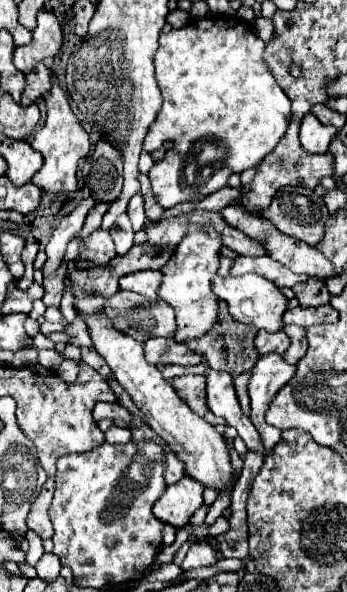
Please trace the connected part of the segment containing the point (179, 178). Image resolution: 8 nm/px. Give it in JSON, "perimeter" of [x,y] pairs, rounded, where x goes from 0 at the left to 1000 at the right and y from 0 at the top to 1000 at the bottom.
{"perimeter":[[[594,29],[461,59],[444,110],[473,171],[409,250],[435,260],[481,236],[501,242],[501,248],[478,255],[473,269],[450,272],[427,292],[438,326],[473,353],[530,340],[582,340],[594,329],[651,316],[669,292],[738,282],[824,225],[836,204],[836,167],[801,147],[790,127],[778,127],[767,106],[755,106],[755,86],[761,69],[726,52],[726,46],[709,46],[680,32]]]}

